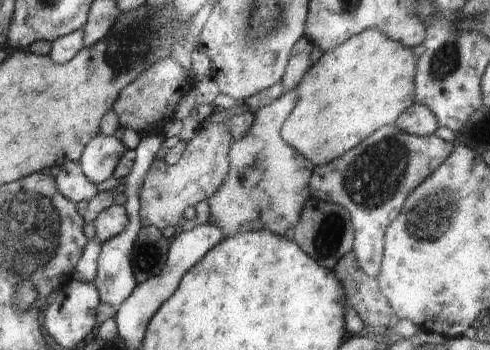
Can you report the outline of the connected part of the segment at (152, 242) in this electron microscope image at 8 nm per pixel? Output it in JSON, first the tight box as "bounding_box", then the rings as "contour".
{"bounding_box":[130,225,170,283],"contour":[[[144,225],[140,229],[130,255],[132,272],[138,283],[144,282],[162,272],[170,240],[154,225]]]}

